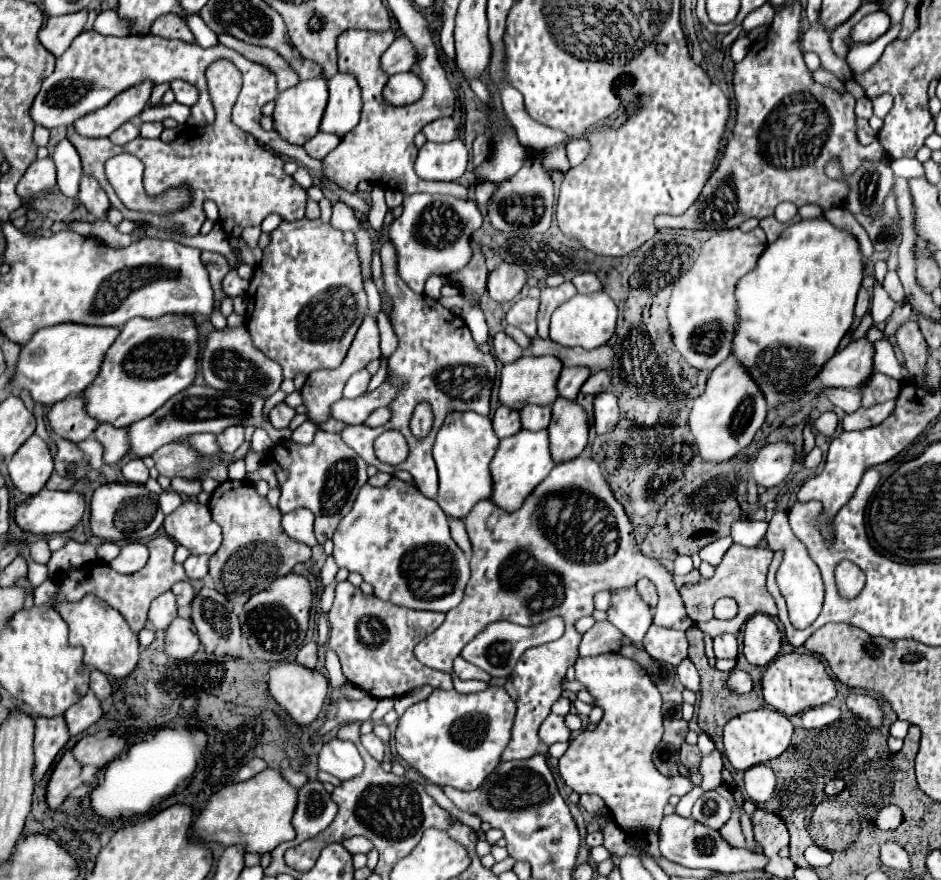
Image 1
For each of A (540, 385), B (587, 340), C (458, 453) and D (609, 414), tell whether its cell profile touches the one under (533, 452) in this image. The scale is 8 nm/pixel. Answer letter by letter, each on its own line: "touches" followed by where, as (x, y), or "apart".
A: apart
B: apart
C: touches (489, 469)
D: apart

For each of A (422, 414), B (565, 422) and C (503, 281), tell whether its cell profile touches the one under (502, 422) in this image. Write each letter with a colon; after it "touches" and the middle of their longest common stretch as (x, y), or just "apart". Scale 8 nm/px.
A: apart
B: apart
C: apart

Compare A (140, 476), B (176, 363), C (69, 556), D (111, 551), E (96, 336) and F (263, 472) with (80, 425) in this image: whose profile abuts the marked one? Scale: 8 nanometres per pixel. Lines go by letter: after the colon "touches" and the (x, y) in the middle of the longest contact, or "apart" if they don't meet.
A: apart
B: touches (87, 411)
C: apart
D: apart
E: touches (63, 398)
F: apart

